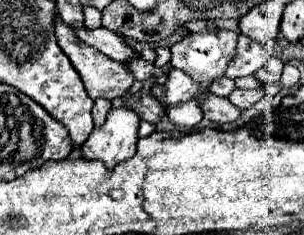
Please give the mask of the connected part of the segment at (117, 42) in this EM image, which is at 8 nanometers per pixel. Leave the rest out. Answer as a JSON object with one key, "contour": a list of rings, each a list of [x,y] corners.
{"contour":[[[83,26],[83,28],[77,28],[75,34],[77,34],[77,38],[83,40],[85,44],[97,48],[99,52],[103,52],[105,56],[109,56],[109,58],[113,58],[113,60],[117,60],[117,62],[129,62],[129,60],[141,56],[137,50],[133,50],[133,48],[125,42],[123,36],[111,32],[111,30],[103,28],[103,26],[97,28],[97,30],[89,30],[89,28]]]}

